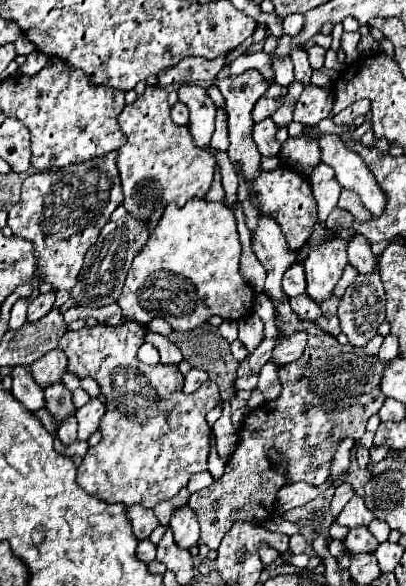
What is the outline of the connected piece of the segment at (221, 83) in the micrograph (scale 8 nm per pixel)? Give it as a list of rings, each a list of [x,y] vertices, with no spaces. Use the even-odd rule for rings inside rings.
[[[246,70],[244,74],[238,76],[230,76],[226,80],[214,80],[216,86],[220,88],[220,92],[226,98],[226,110],[228,110],[228,136],[230,136],[230,148],[228,148],[228,156],[234,164],[240,164],[246,178],[250,180],[250,184],[254,182],[254,176],[260,172],[260,152],[252,140],[252,108],[258,102],[260,96],[264,96],[264,92],[268,90],[270,82],[264,80],[264,76],[260,76],[258,70]]]

